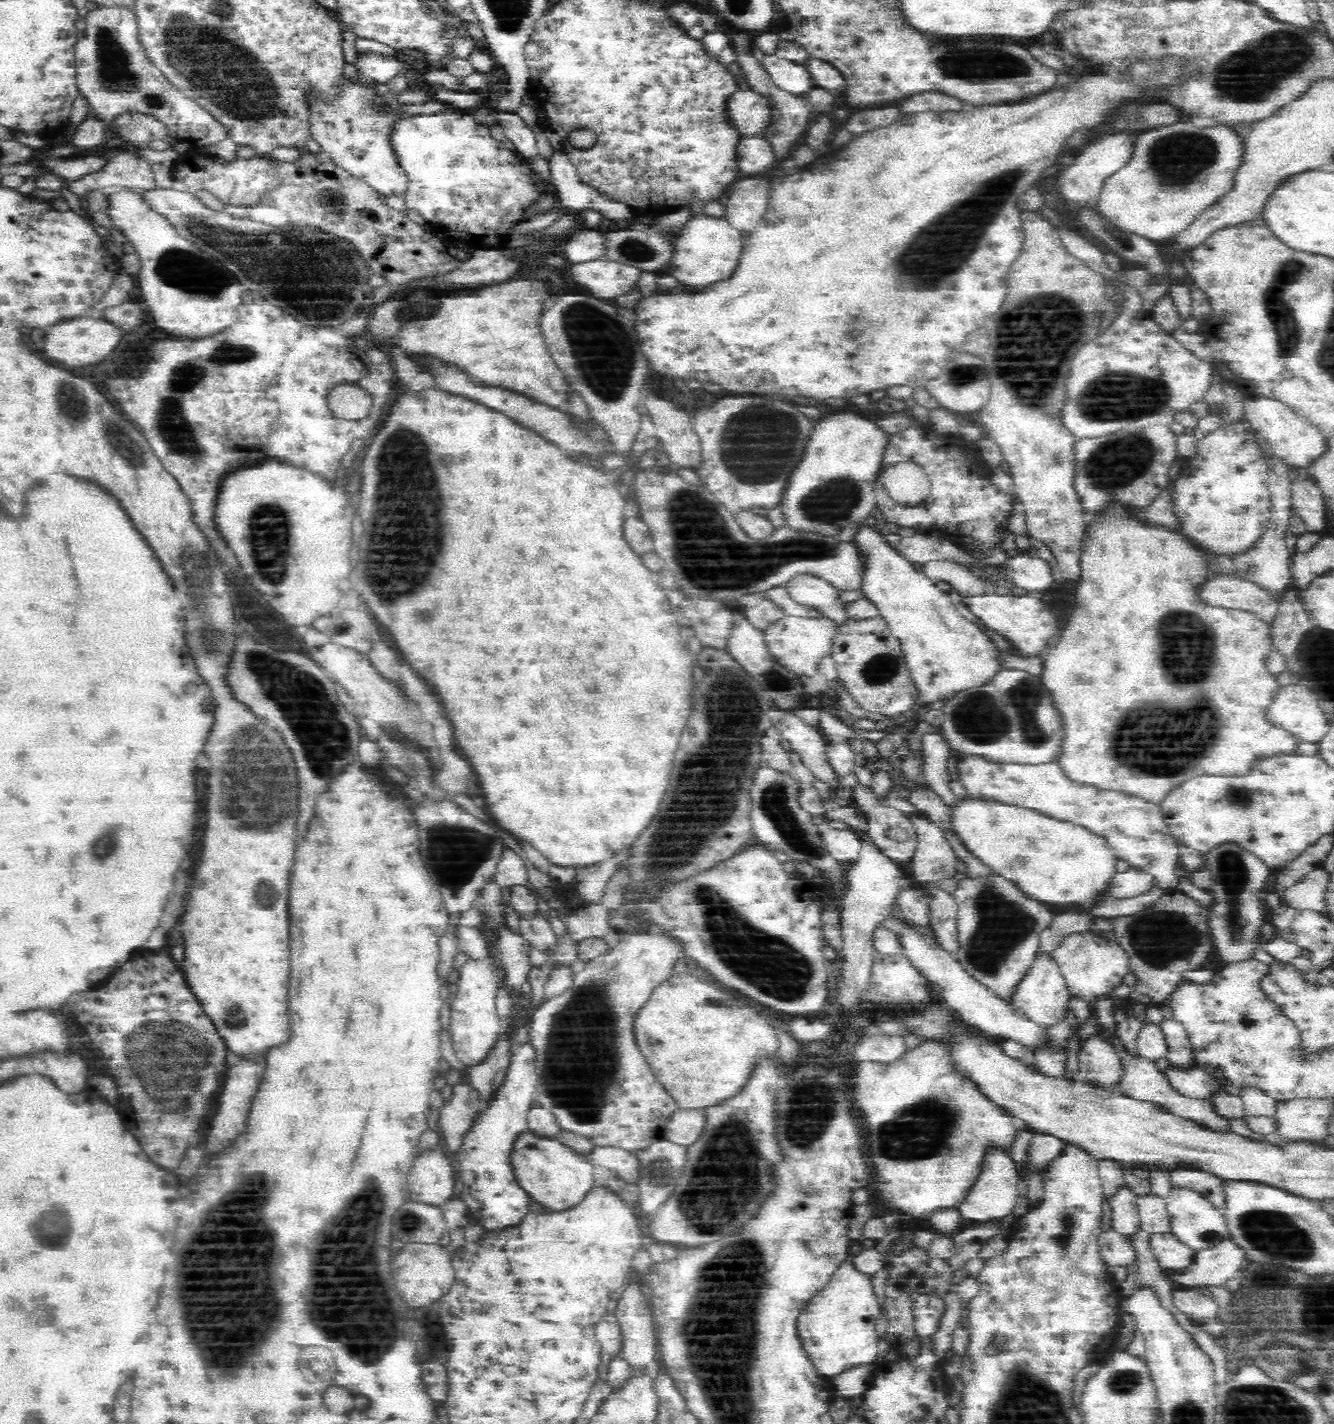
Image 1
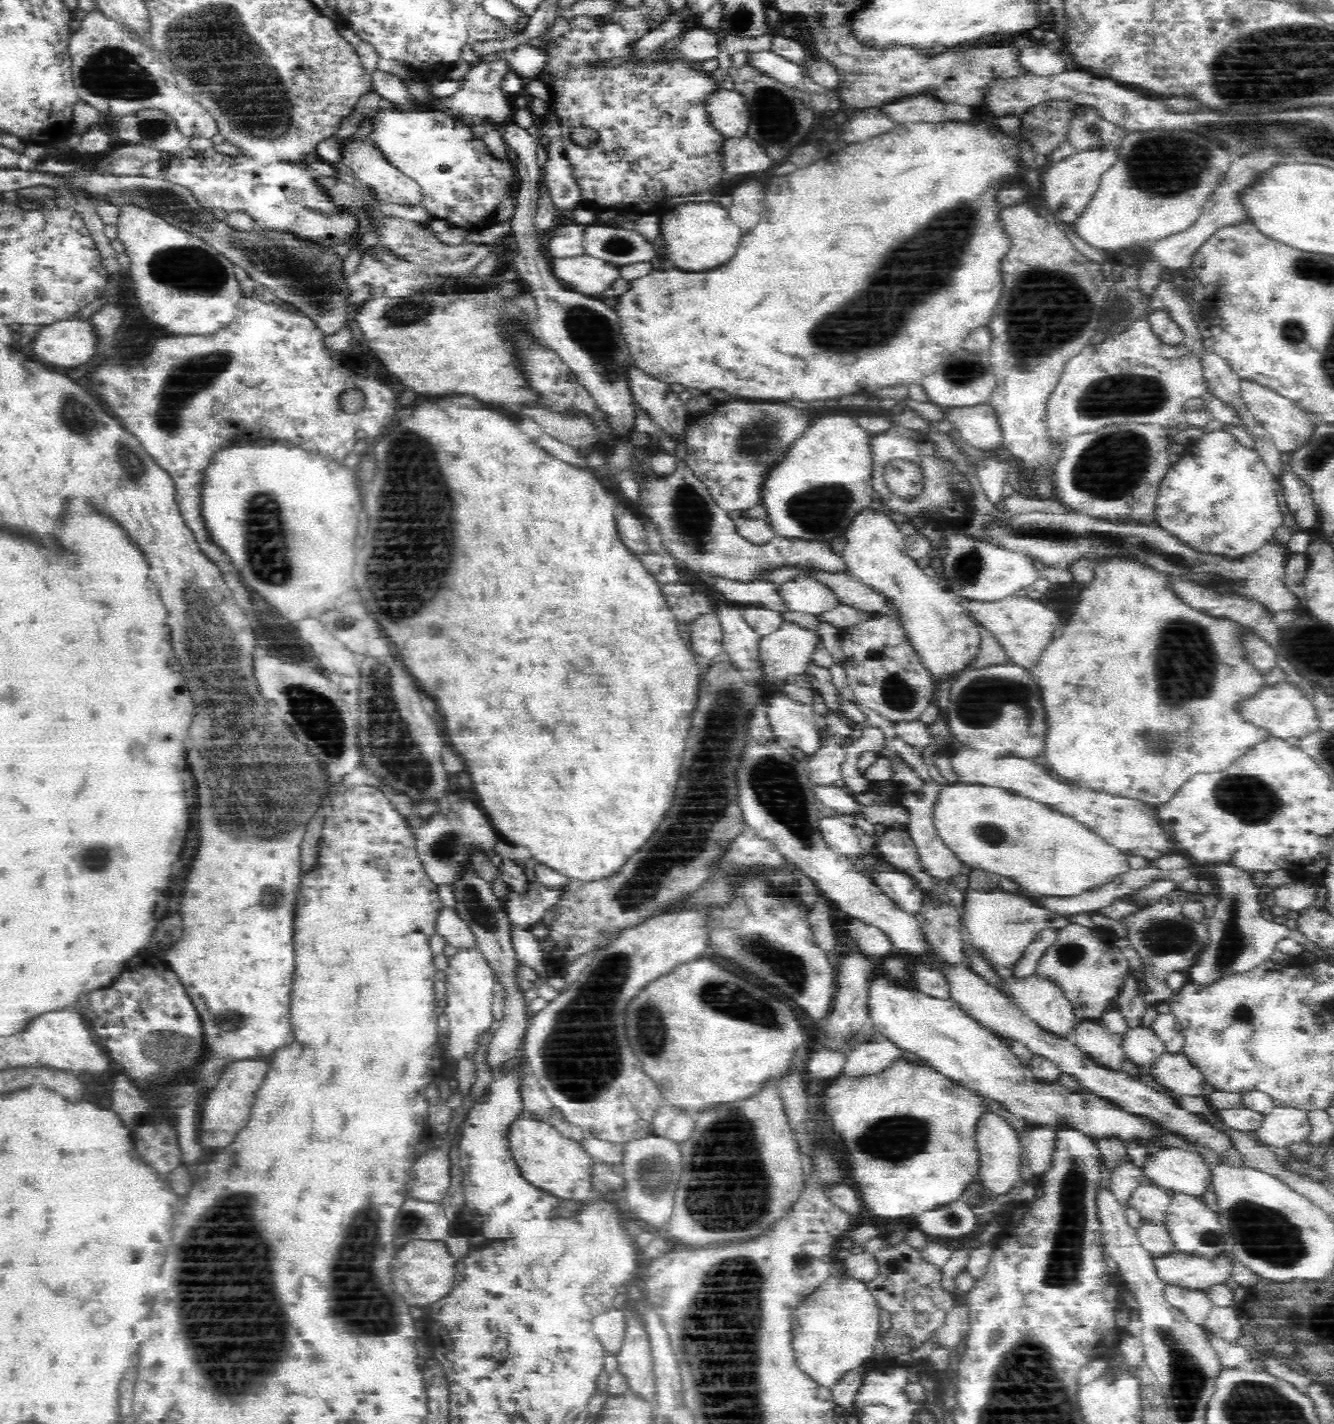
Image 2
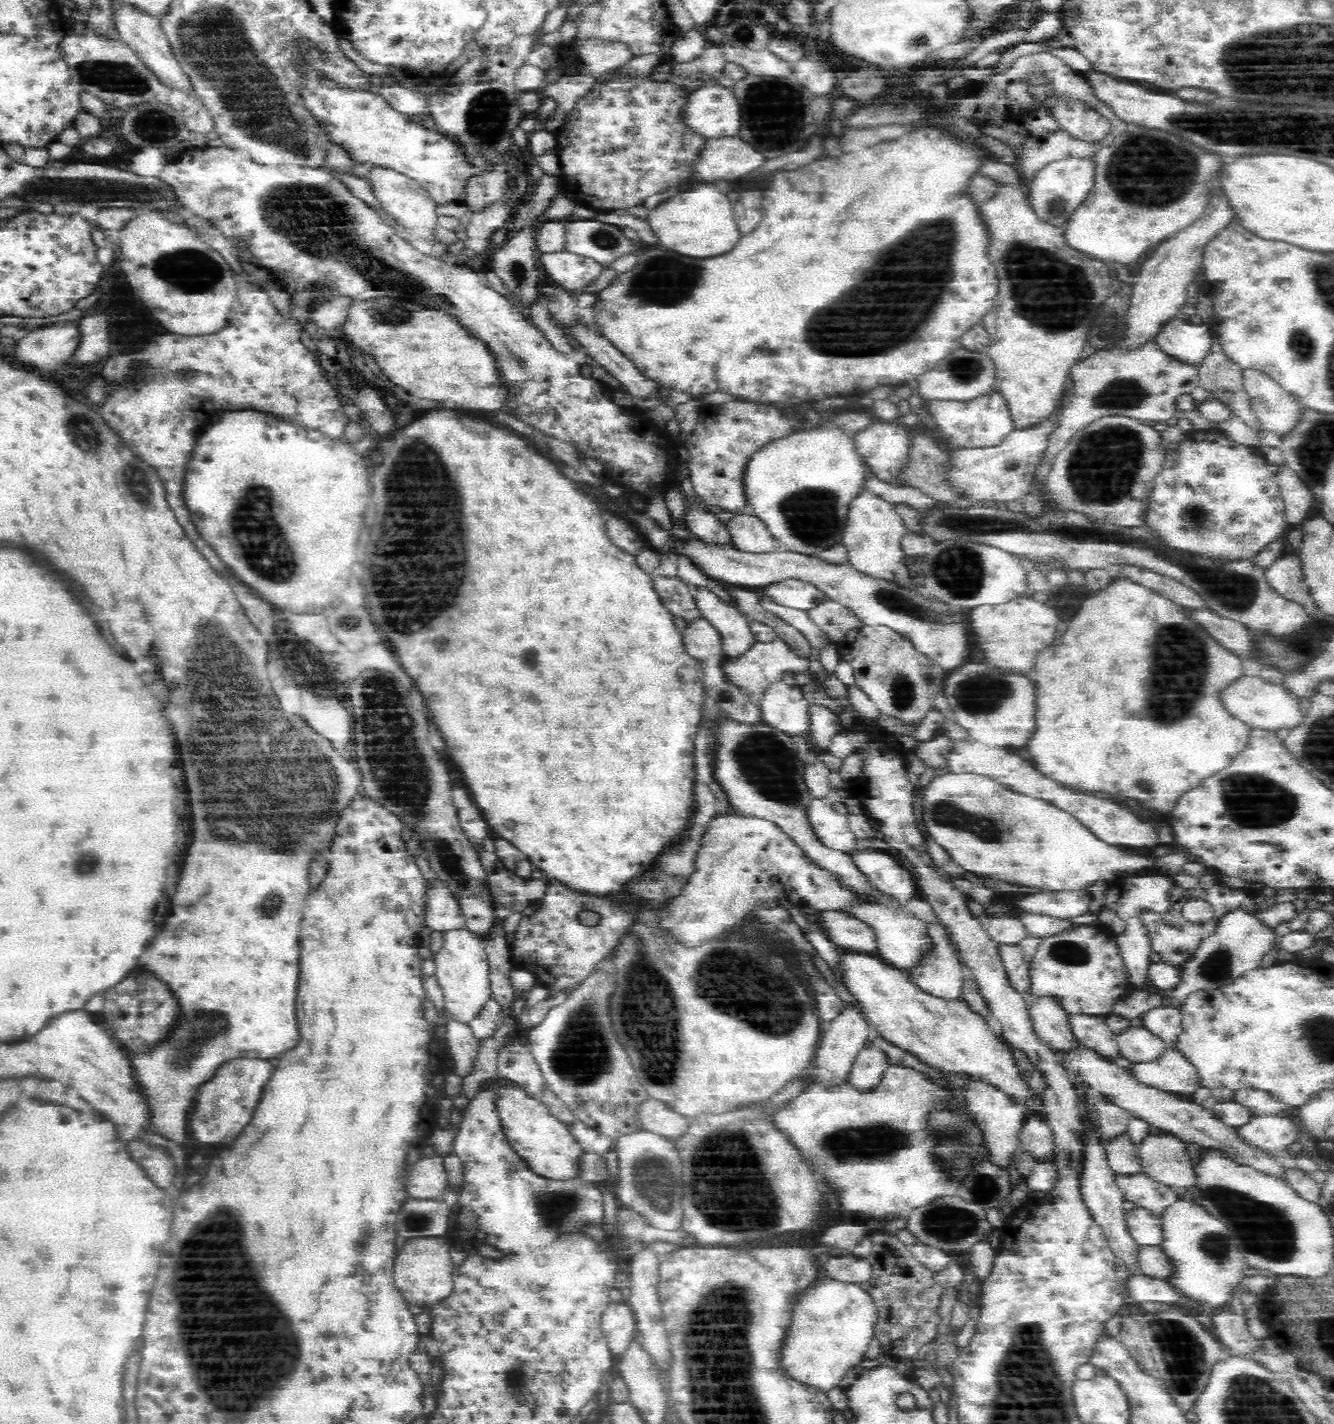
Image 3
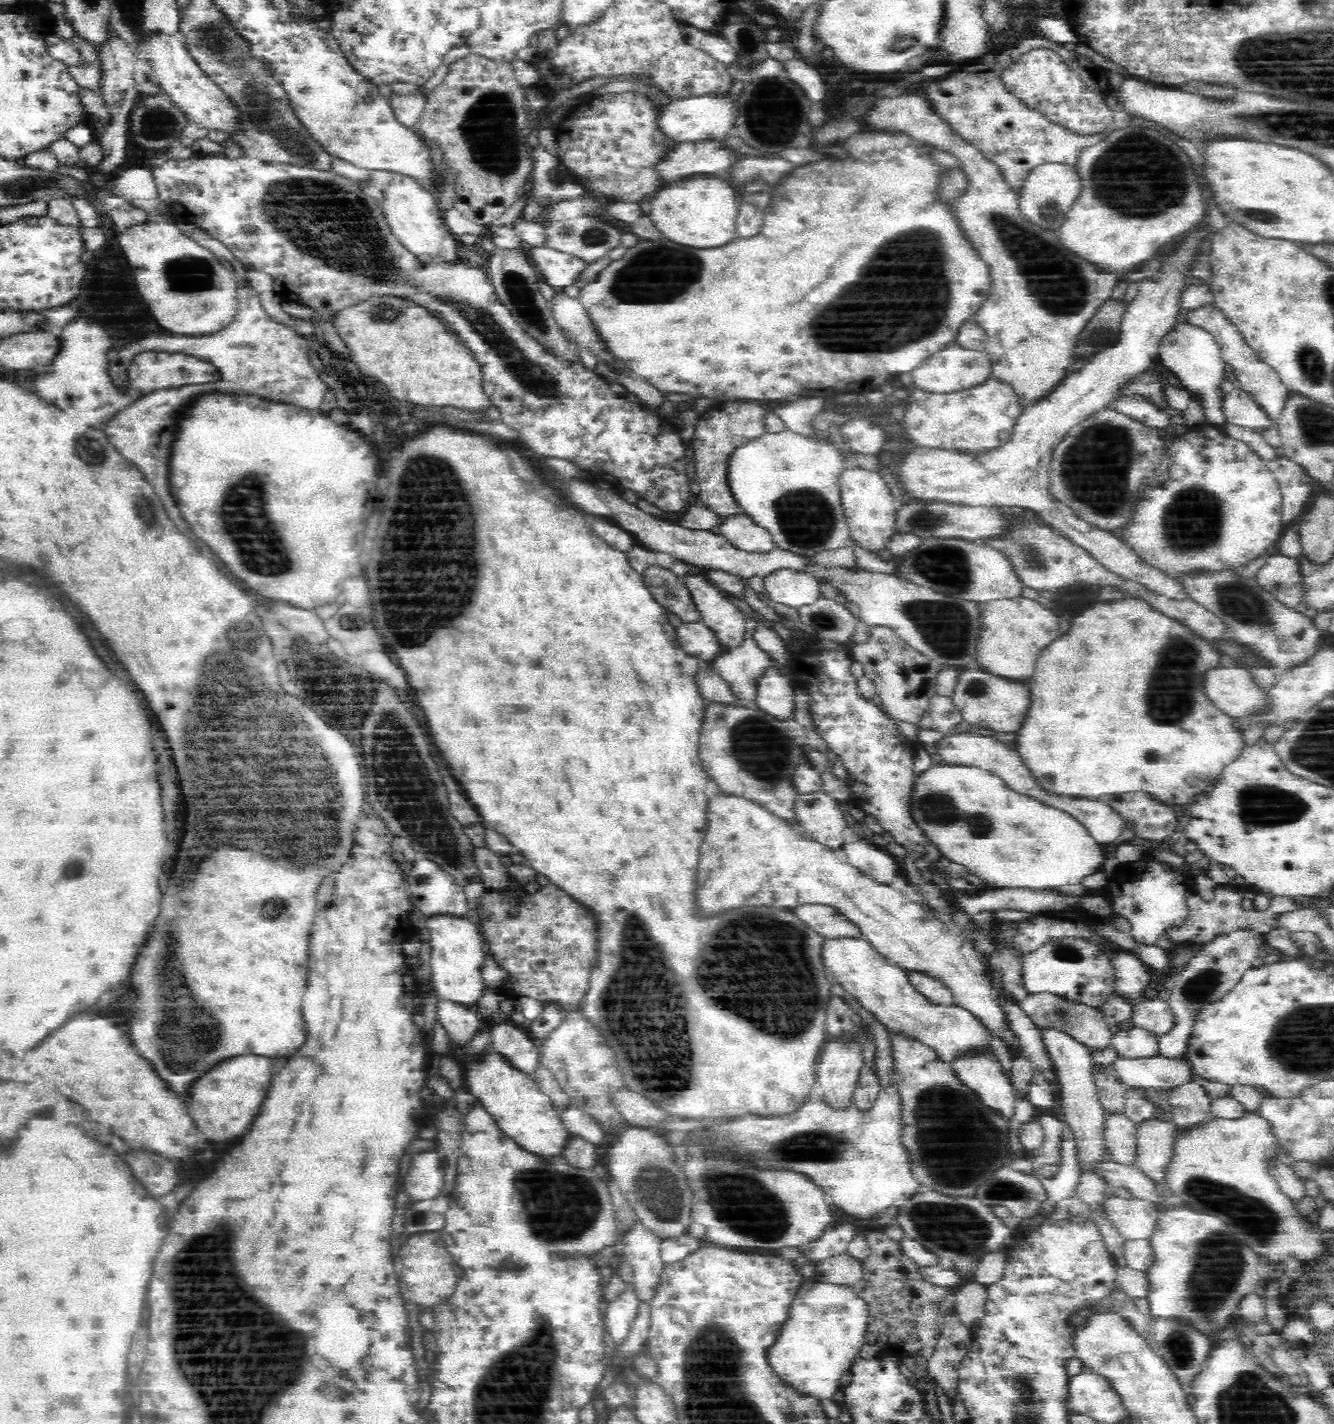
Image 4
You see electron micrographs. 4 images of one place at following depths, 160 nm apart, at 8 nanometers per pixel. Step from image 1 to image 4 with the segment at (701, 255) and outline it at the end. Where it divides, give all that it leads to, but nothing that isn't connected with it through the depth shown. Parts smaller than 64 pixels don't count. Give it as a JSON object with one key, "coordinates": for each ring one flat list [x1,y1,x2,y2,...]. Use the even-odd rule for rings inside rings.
{"coordinates":[[694,177,690,180,684,179,667,184,660,192,654,194,653,199,650,200,650,206,652,210,650,210,649,217,656,230,676,244,704,250,704,248,722,248,738,238,736,222,739,221,741,202,734,193,733,184,718,180,718,177]]}

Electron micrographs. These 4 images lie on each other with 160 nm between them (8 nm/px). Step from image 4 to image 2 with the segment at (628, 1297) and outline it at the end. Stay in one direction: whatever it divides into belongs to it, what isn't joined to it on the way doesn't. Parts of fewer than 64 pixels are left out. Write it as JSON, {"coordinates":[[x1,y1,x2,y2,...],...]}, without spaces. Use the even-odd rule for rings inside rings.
{"coordinates":[[612,1308,604,1314,598,1314,598,1318,594,1318,594,1322,592,1322,592,1330,598,1336,604,1350,616,1355,620,1352,624,1342,624,1311,622,1308]]}

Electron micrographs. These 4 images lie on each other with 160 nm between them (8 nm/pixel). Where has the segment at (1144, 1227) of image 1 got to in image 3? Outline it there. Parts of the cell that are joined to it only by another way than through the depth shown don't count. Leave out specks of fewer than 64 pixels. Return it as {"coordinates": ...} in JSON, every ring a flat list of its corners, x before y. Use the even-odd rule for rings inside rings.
{"coordinates":[[1144,1174,1115,1177,1115,1181,1125,1200,1154,1217,1161,1217,1181,1196,1174,1187,1164,1186]]}

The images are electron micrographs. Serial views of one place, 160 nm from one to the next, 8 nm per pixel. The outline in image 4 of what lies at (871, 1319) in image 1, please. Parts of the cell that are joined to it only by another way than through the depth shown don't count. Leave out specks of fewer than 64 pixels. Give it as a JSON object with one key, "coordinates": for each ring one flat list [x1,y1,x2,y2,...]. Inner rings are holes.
{"coordinates":[[823,1280,806,1281,805,1284,806,1286,800,1287,800,1292,796,1295,795,1301,792,1302,788,1320,782,1324,782,1330,780,1331,780,1336,776,1344,768,1350,767,1360,770,1366,772,1366,786,1382,790,1382,791,1385,795,1386,798,1390,803,1390,806,1394,814,1394,822,1399,832,1398,834,1392,840,1387,840,1378,844,1376,844,1373,850,1370,853,1362,860,1358,860,1348,864,1346,866,1334,868,1333,867,1328,871,1318,871,1311,868,1308,868,1303,859,1295,858,1291,856,1291,852,1285,824,1282]]}

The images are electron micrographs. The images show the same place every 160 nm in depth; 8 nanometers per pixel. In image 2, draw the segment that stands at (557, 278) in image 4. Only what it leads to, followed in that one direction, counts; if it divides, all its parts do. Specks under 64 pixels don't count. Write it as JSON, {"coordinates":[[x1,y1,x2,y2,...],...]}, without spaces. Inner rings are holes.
{"coordinates":[[589,255,558,259,551,264,556,278,568,282,580,294,602,294,616,280,620,280,620,267]]}

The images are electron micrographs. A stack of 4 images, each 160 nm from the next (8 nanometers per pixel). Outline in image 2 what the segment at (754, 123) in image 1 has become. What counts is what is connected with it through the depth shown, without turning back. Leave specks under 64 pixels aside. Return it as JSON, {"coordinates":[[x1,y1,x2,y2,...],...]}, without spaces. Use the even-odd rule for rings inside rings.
{"coordinates":[[736,88,720,89,709,100,707,108,711,112,712,124,717,130,724,132,724,135,729,138,747,136,752,113,745,94,738,92]]}

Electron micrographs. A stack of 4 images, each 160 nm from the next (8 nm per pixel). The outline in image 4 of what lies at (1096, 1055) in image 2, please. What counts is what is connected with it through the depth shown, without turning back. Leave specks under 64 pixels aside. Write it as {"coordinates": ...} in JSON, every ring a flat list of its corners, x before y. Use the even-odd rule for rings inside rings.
{"coordinates":[[1050,993,1029,994,1020,1002,1020,1005,1024,1012,1034,1018,1039,1027,1044,1028,1044,1026,1049,1026,1050,1023,1051,1026,1058,1026,1060,1030,1083,1042,1093,1052,1112,1047,1111,1040,1115,1034,1099,1009,1090,1008,1084,1006,1084,1004,1070,1003,1070,1001,1060,999,1060,997]]}

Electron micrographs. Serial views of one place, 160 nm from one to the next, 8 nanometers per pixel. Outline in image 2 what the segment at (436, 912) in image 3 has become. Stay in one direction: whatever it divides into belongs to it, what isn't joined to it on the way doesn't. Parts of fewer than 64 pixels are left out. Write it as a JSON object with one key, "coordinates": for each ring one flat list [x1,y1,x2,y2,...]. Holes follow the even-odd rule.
{"coordinates":[[444,908,440,913,438,934,444,936,448,944,458,950,476,951,478,948,476,935,472,932,470,925,453,909]]}

